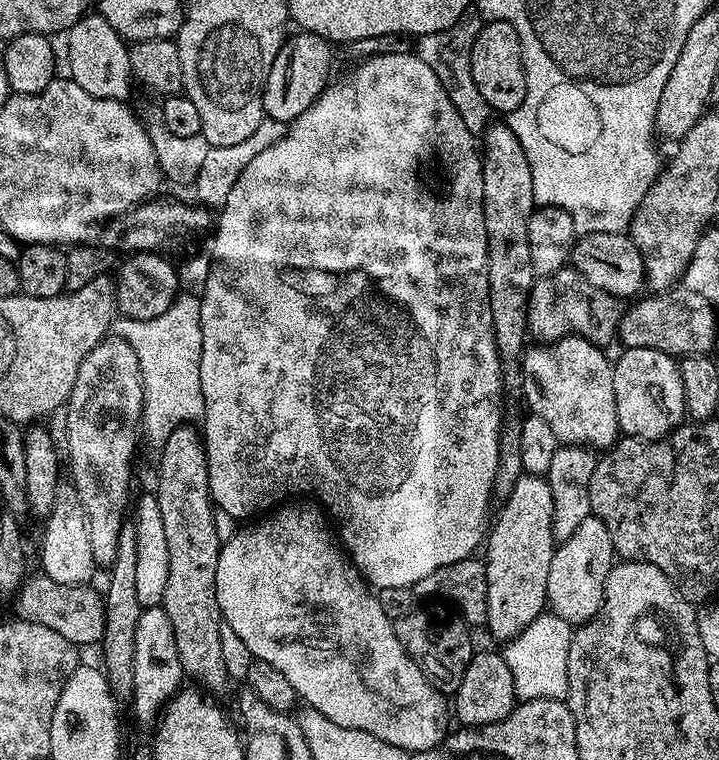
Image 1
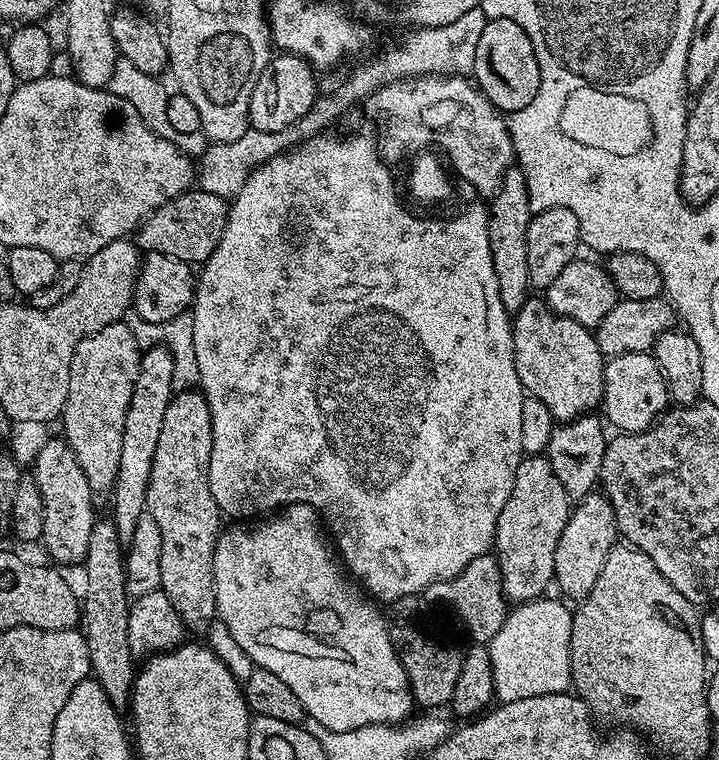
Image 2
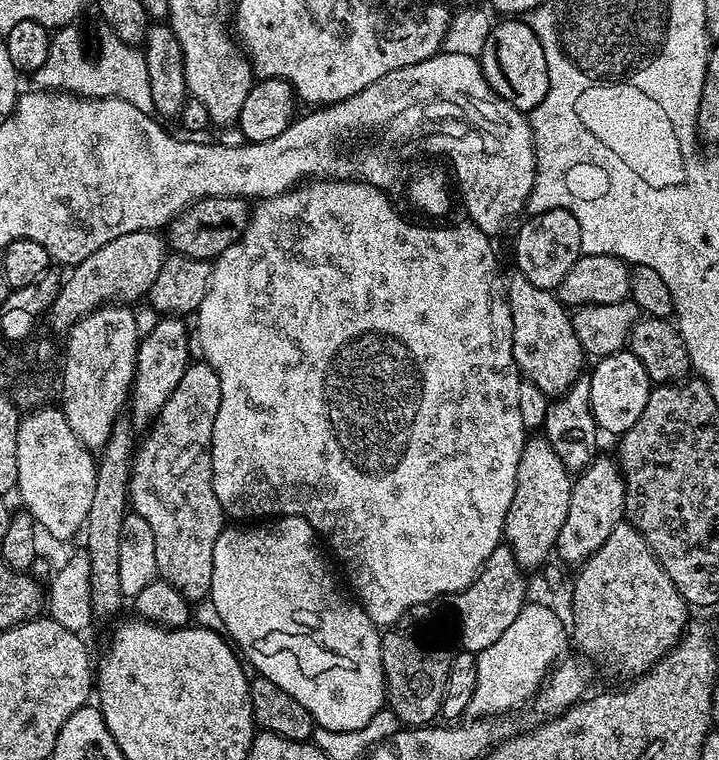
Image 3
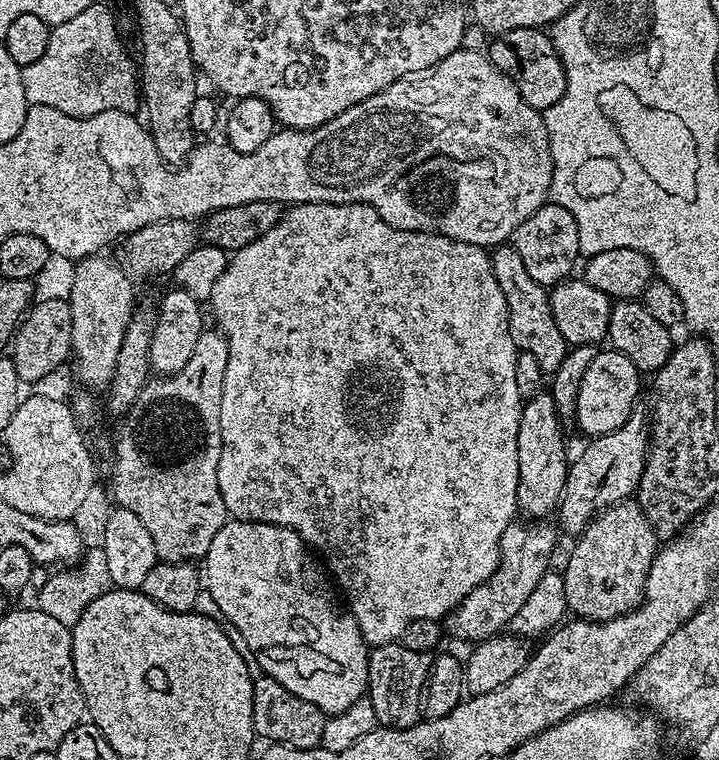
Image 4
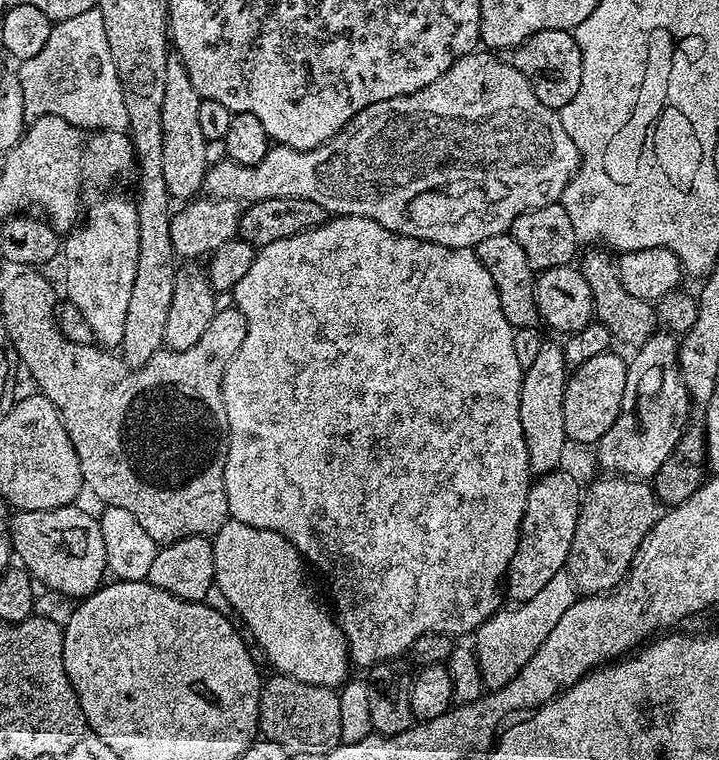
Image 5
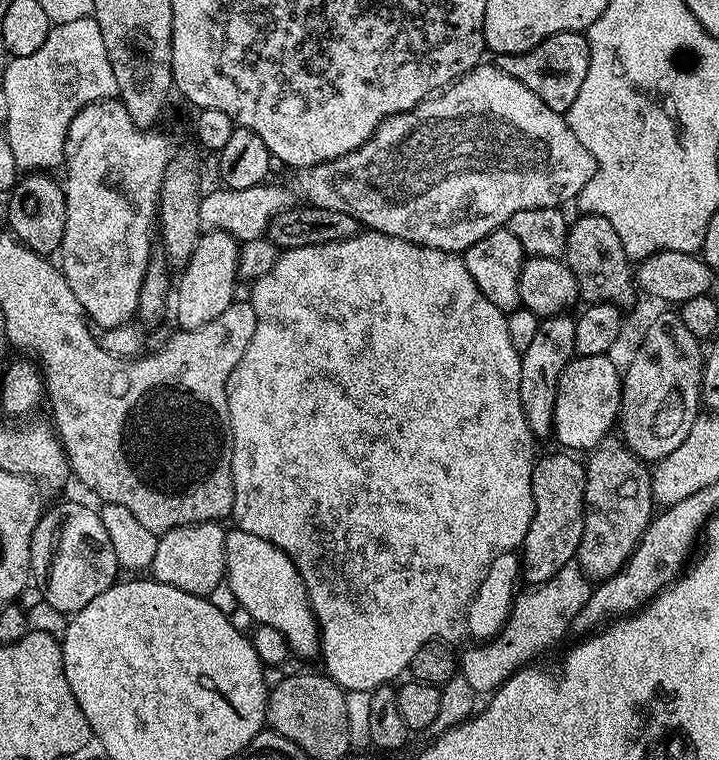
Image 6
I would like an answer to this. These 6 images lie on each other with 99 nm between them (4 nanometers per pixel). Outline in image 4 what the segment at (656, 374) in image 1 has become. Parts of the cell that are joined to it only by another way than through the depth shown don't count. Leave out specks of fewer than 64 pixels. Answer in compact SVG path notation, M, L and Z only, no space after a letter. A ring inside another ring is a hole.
M597 351L594 362L590 362L586 374L582 374L582 386L578 390L574 424L588 438L604 436L607 432L621 428L637 407L636 399L640 396L642 374L636 369L634 362L630 362L630 358L626 358L621 352L607 351Z

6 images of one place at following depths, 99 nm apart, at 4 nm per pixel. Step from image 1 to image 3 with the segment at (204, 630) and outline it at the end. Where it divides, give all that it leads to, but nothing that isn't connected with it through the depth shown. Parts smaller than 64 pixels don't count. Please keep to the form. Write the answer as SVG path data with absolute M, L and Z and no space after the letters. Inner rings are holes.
M203 362L189 363L178 390L170 394L166 406L156 415L147 429L144 441L139 441L131 461L128 499L131 511L146 518L150 530L154 530L154 558L159 579L165 580L174 590L178 590L189 602L195 602L209 595L214 574L214 542L223 534L226 517L214 494L212 481L212 431L214 418L218 418L220 405L220 383L218 374Z

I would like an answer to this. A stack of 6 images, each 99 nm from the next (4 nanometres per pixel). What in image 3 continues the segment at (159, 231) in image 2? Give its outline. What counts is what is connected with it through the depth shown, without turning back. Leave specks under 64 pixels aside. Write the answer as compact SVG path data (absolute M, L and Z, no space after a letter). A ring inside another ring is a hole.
M203 196L201 200L193 200L167 225L167 247L178 256L215 261L216 257L240 240L240 235L248 225L249 215L250 204L247 199L238 196Z

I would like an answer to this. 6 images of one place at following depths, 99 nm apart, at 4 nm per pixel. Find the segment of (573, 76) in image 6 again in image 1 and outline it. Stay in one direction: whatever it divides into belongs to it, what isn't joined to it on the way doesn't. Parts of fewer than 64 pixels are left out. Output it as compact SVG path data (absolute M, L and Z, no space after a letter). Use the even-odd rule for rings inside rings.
M490 20L483 25L474 42L470 68L473 71L474 84L479 93L489 104L491 111L507 114L522 106L522 98L526 98L526 70L522 62L522 46L518 38L518 30L505 20Z

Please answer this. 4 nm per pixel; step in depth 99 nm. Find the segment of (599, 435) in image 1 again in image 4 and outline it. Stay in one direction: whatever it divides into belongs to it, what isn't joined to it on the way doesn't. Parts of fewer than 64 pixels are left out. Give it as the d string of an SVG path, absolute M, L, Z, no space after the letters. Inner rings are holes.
M510 244L499 245L490 252L494 278L502 286L506 298L506 310L510 322L510 334L520 352L534 354L541 373L551 374L558 370L562 358L567 354L569 345L562 338L562 330L554 323L554 314L548 301L549 289L542 287L530 274L526 274L526 265L518 255L518 250Z

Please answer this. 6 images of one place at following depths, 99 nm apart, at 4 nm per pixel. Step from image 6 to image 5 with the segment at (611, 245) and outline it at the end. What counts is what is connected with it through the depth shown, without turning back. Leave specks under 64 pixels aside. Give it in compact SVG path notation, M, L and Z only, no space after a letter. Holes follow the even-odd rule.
M588 250L585 252L588 253L585 254L584 261L582 261L582 256L578 267L581 274L586 278L586 282L590 286L590 294L594 298L595 319L610 330L613 341L620 343L621 340L624 344L632 344L631 346L645 344L658 328L655 307L649 301L634 298L634 294L629 294L623 288L622 282L616 276L616 266L611 251Z

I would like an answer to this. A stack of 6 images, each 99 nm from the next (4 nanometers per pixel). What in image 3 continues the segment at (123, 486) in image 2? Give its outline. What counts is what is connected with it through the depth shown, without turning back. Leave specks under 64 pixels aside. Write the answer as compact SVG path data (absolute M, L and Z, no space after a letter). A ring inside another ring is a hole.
M172 314L165 315L158 322L158 326L150 330L150 334L140 338L130 393L130 417L132 427L136 430L144 430L151 425L156 415L162 410L162 406L166 406L170 394L178 390L178 382L182 382L182 374L186 374L190 363L190 357L188 357L190 328L180 320L183 319Z

